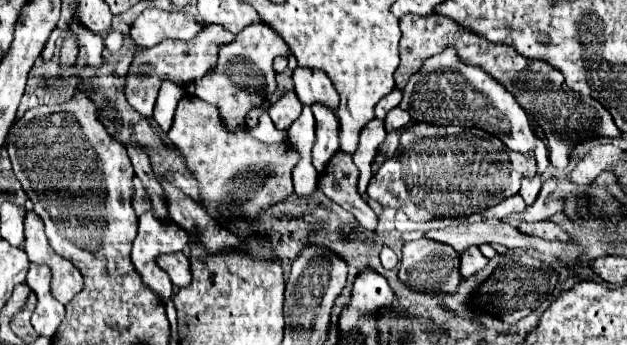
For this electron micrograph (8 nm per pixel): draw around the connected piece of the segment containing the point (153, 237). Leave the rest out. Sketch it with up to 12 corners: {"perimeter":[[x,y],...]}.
{"perimeter":[[147,210],[131,260],[143,284],[167,302],[171,280],[157,256],[187,252],[189,234]]}

